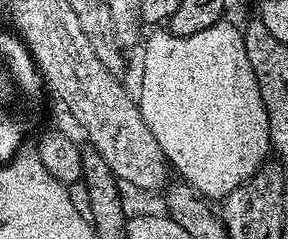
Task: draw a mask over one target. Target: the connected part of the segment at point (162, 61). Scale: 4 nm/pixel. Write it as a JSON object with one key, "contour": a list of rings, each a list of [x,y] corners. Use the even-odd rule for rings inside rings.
{"contour":[[[223,19],[217,21],[212,27],[206,28],[205,31],[196,31],[196,35],[188,35],[187,37],[178,37],[175,33],[169,31],[158,32],[162,31],[151,32],[154,34],[150,38],[148,38],[149,36],[145,38],[145,41],[147,40],[146,50],[142,53],[142,97],[137,98],[138,107],[142,111],[142,118],[144,123],[148,123],[152,135],[156,135],[156,143],[160,143],[169,168],[173,172],[175,169],[182,176],[179,178],[185,184],[191,185],[203,198],[224,198],[232,191],[236,191],[236,187],[240,187],[240,183],[247,181],[264,164],[271,152],[268,115],[264,111],[264,99],[260,99],[260,87],[256,83],[256,75],[252,75],[252,63],[248,63],[248,51],[244,51],[242,29],[239,26],[234,26],[230,19]]]}

